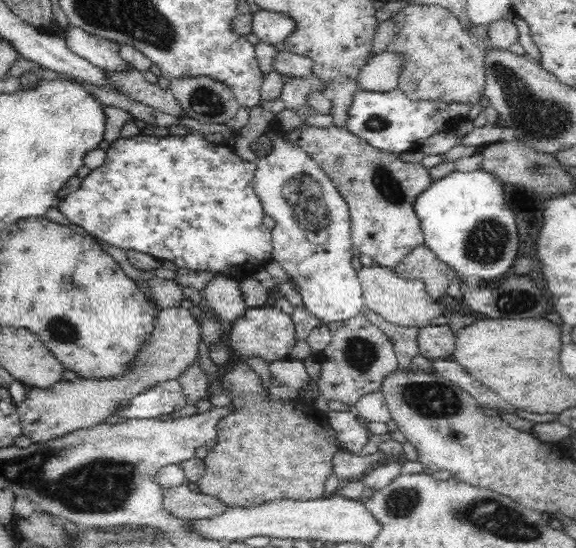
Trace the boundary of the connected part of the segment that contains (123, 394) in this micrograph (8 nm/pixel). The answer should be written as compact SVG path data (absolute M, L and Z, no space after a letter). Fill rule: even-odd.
M182 306L159 310L152 336L140 349L138 358L131 362L126 374L104 380L77 377L74 381L56 382L48 389L28 388L25 399L16 406L22 434L31 438L33 443L42 443L83 427L97 426L107 417L117 414L129 399L153 385L176 379L198 358L202 336L195 312Z

